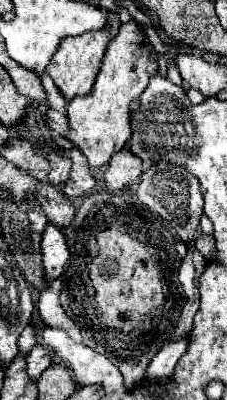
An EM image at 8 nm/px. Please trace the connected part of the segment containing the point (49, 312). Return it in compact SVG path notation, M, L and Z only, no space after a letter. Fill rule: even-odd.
M59 277L51 282L51 287L41 291L41 297L39 297L39 315L41 319L45 321L45 325L49 327L55 327L55 329L63 329L65 333L71 335L73 341L77 343L83 343L81 339L81 333L79 333L79 327L73 323L73 319L67 317L67 313L63 311L60 303L60 292L63 287L63 278Z

